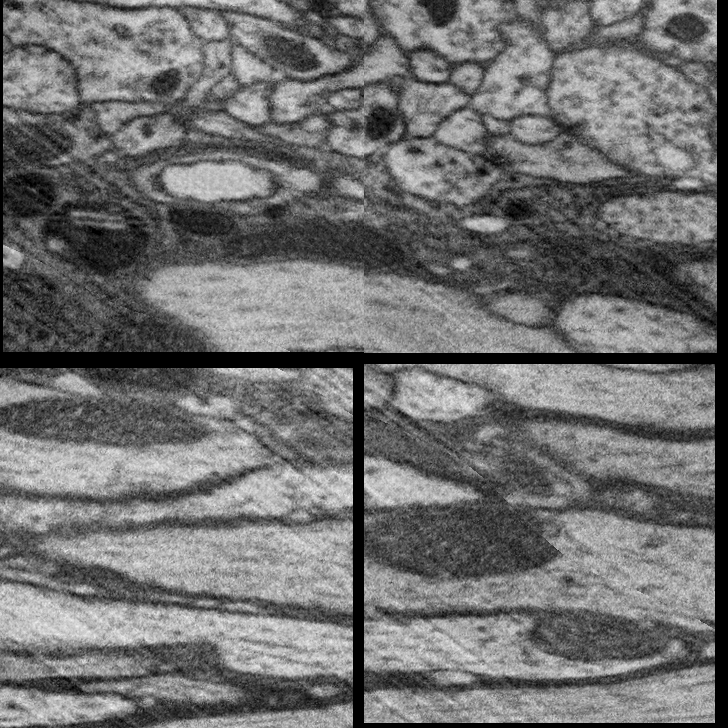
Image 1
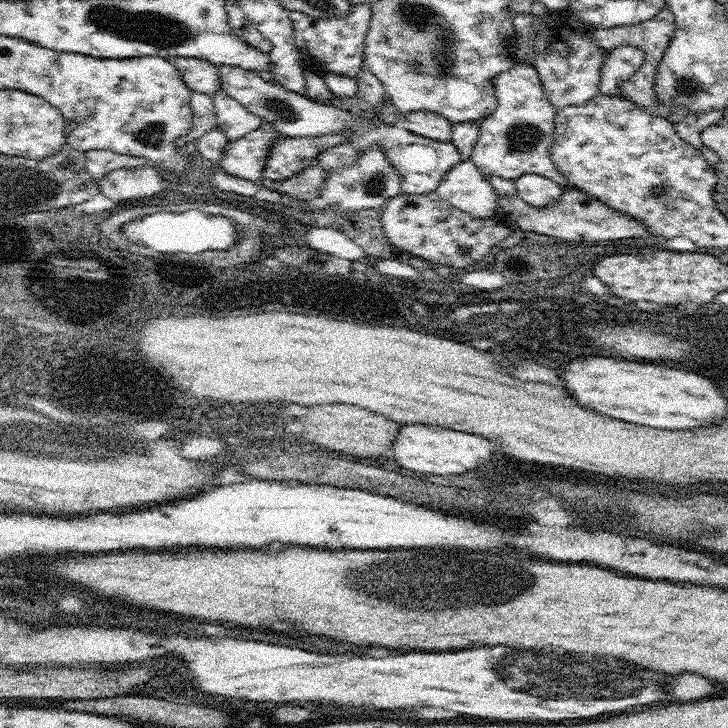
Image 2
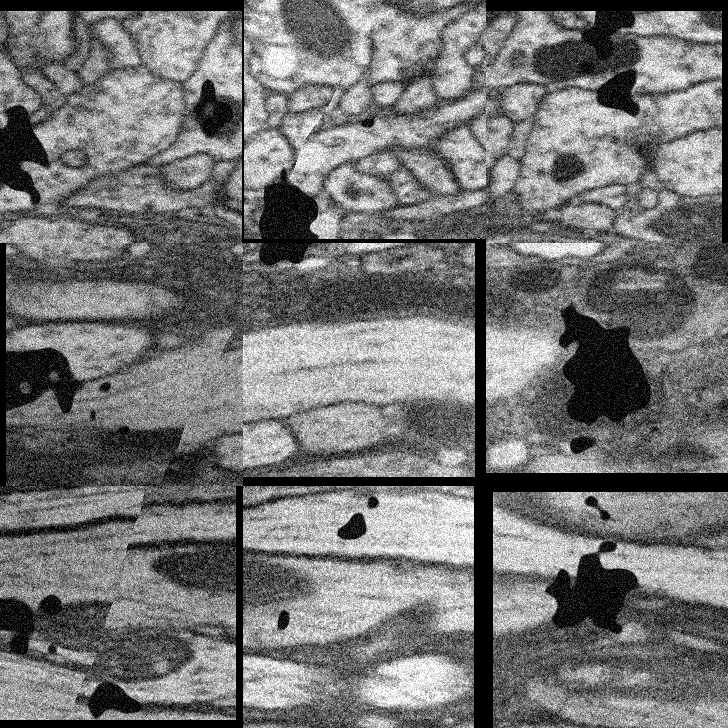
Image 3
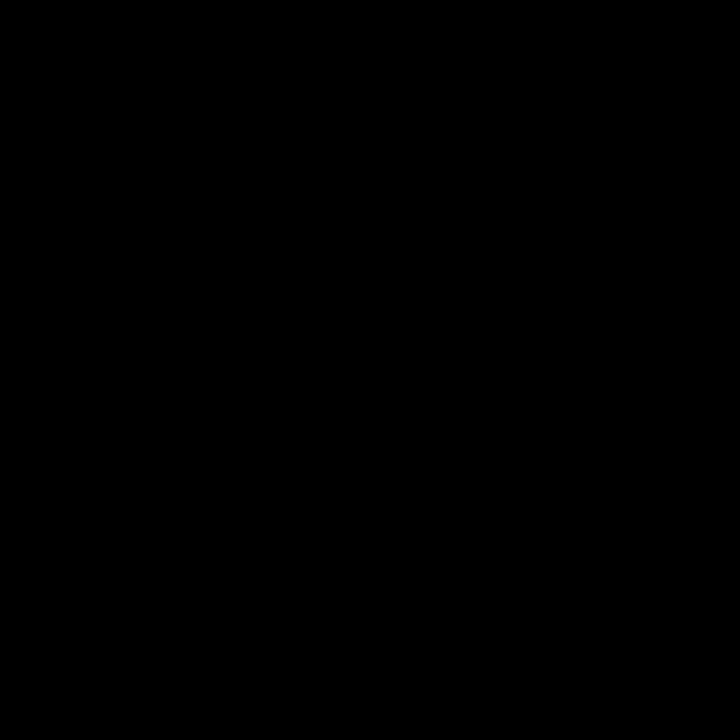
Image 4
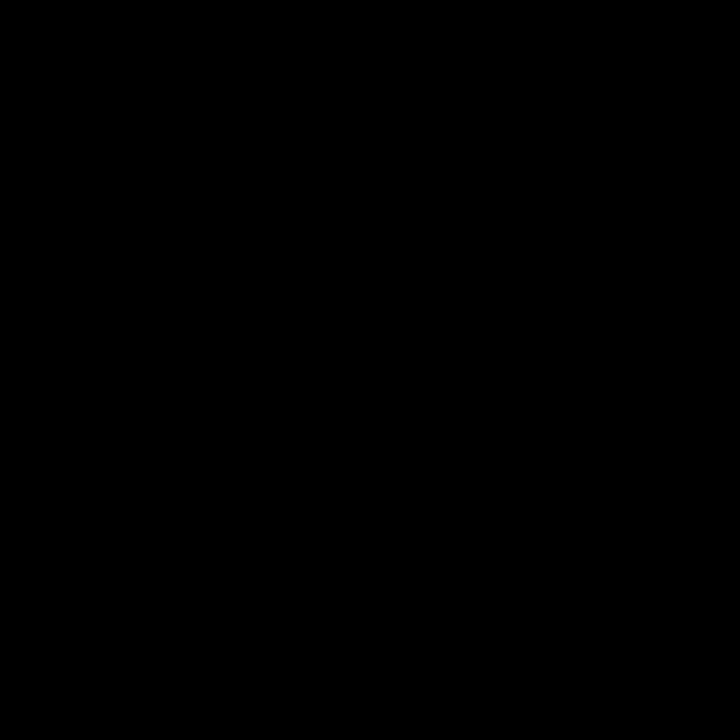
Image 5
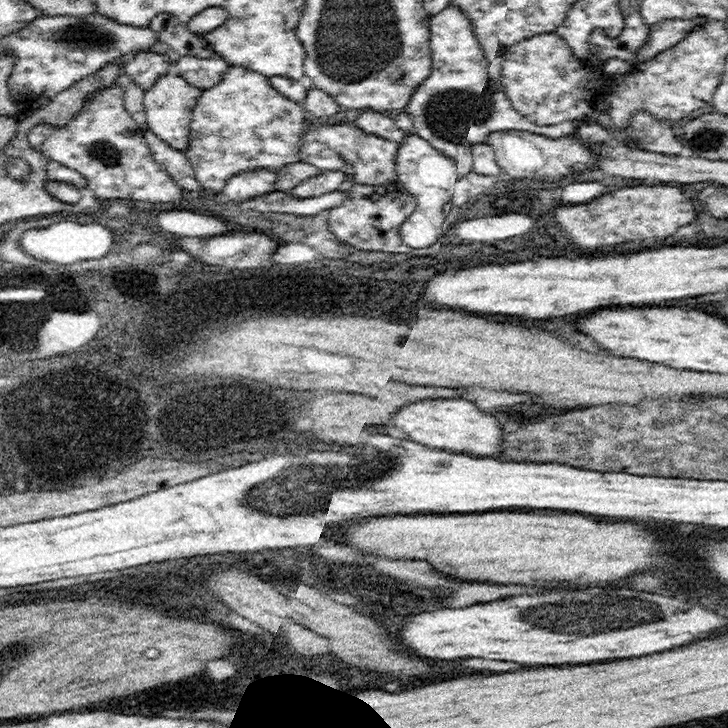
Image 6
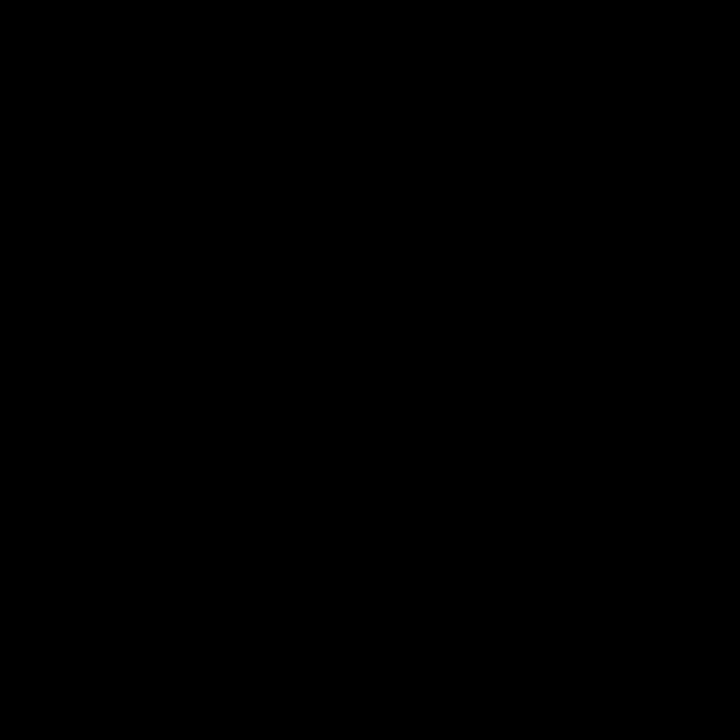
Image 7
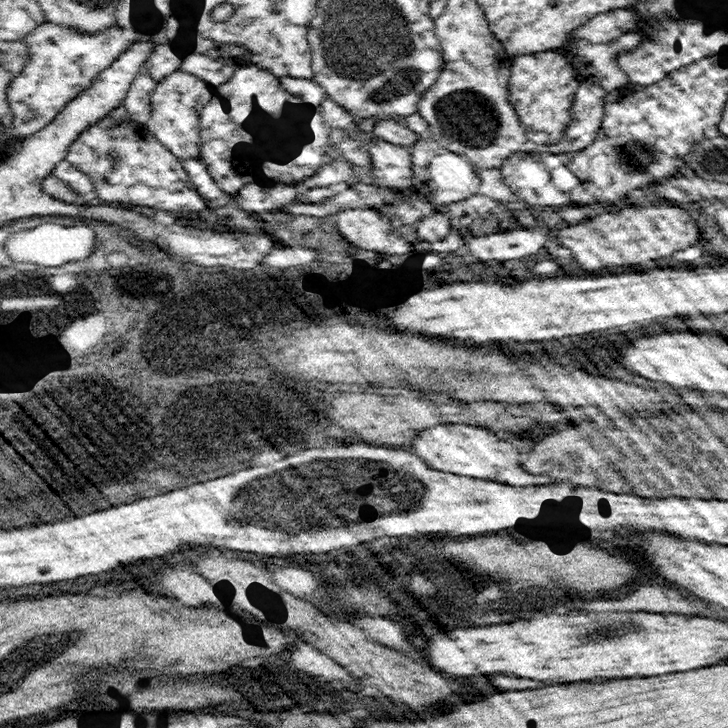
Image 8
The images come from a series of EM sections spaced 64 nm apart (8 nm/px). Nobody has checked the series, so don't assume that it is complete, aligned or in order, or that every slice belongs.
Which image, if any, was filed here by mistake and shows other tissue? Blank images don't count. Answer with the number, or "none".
none

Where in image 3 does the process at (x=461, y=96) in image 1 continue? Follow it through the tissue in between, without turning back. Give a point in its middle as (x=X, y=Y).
(x=303, y=164)

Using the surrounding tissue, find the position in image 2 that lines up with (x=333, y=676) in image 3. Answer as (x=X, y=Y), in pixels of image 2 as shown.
(x=344, y=668)

